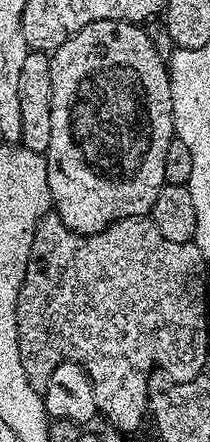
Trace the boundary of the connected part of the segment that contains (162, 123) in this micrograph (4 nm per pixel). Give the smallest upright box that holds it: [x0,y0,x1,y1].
[47,21,176,233]

